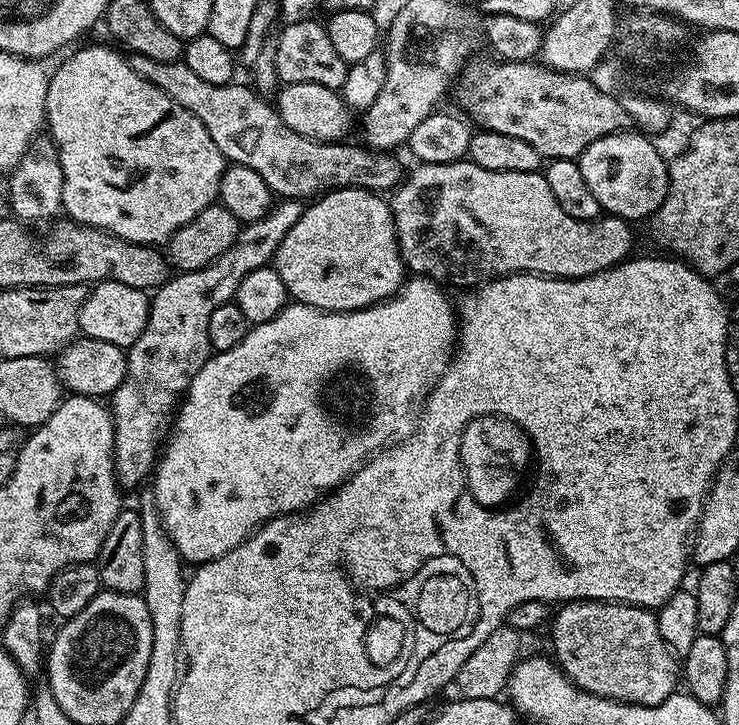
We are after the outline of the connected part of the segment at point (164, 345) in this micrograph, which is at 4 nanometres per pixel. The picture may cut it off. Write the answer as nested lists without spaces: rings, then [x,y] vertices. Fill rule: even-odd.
[[[284,198],[273,203],[272,207],[264,213],[262,218],[245,223],[236,235],[236,241],[210,266],[193,272],[180,272],[173,275],[165,284],[160,285],[151,293],[148,305],[148,321],[132,347],[127,349],[126,355],[128,365],[122,382],[116,387],[110,397],[110,411],[112,414],[112,425],[114,426],[114,450],[112,457],[116,463],[116,479],[121,489],[136,488],[143,482],[144,478],[153,473],[154,465],[158,460],[158,449],[162,444],[160,432],[167,433],[174,420],[174,413],[181,403],[182,397],[187,392],[194,374],[202,370],[210,353],[213,351],[210,342],[210,314],[218,306],[229,303],[235,297],[238,286],[246,274],[265,267],[275,257],[282,238],[302,218],[305,205],[296,198]]]

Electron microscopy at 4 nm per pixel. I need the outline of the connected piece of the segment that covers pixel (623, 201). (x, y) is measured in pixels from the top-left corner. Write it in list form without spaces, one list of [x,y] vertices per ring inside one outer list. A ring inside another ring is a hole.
[[[636,130],[615,132],[606,138],[598,138],[586,146],[586,150],[578,157],[578,163],[582,170],[582,178],[586,178],[586,186],[598,198],[601,209],[609,216],[620,216],[629,222],[644,220],[647,216],[655,217],[662,206],[662,202],[668,193],[668,166],[669,161],[660,157],[660,152],[652,144],[653,141],[647,135]]]

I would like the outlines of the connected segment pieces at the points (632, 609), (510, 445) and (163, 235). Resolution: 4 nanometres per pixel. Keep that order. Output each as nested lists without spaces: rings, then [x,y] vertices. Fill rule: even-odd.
[[[573,600],[555,609],[551,626],[551,655],[565,676],[584,692],[649,708],[677,691],[678,660],[662,642],[653,609],[602,600]]]
[[[478,416],[468,421],[460,439],[459,454],[465,487],[484,508],[501,507],[532,460],[531,441],[527,433],[514,420],[499,416]]]
[[[92,44],[89,48],[77,47],[73,56],[68,56],[48,77],[48,89],[46,90],[46,117],[47,135],[56,143],[58,158],[62,164],[62,202],[63,211],[67,219],[76,220],[79,224],[85,224],[91,228],[101,228],[103,232],[109,232],[112,236],[122,238],[131,244],[163,245],[174,235],[190,218],[198,218],[202,210],[206,210],[217,203],[220,194],[220,179],[226,167],[226,161],[222,150],[214,146],[214,138],[210,138],[210,130],[202,126],[202,122],[190,110],[178,106],[174,98],[170,98],[158,86],[154,86],[146,78],[138,75],[132,69],[129,57],[123,51],[115,52],[104,44]]]

